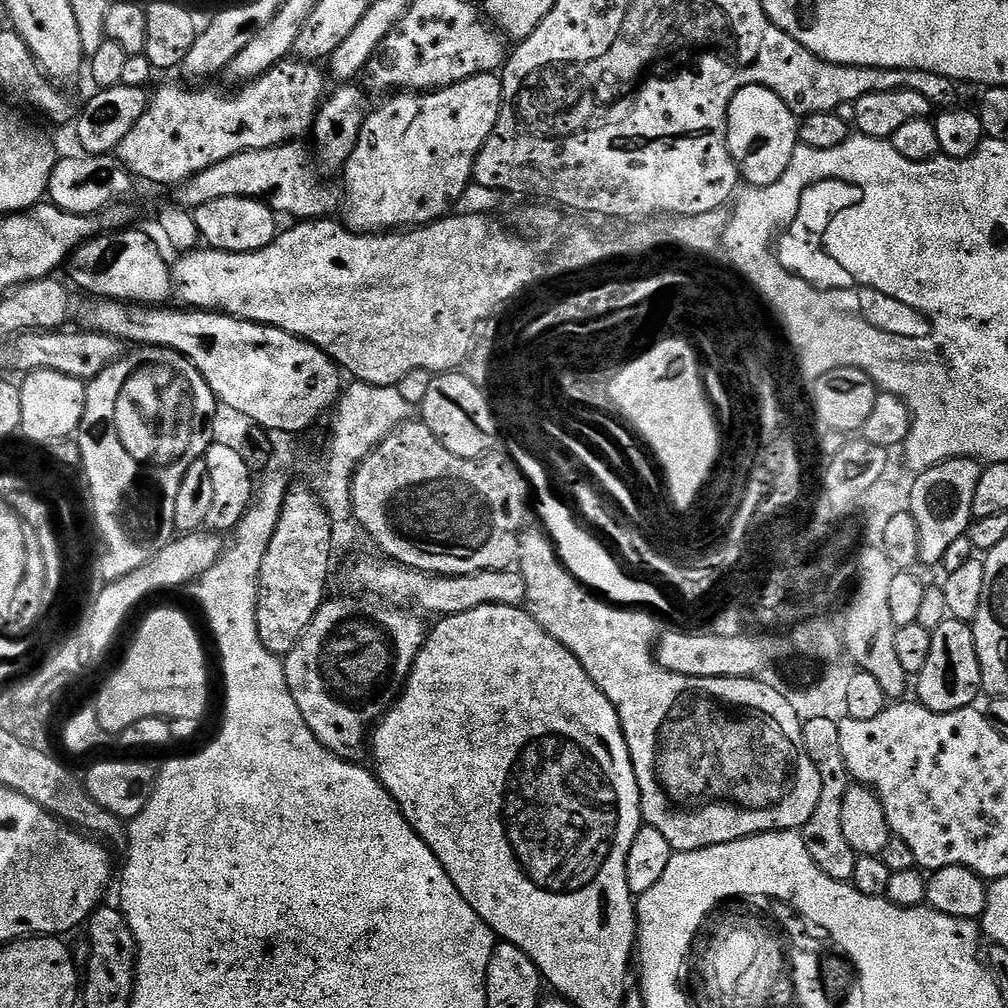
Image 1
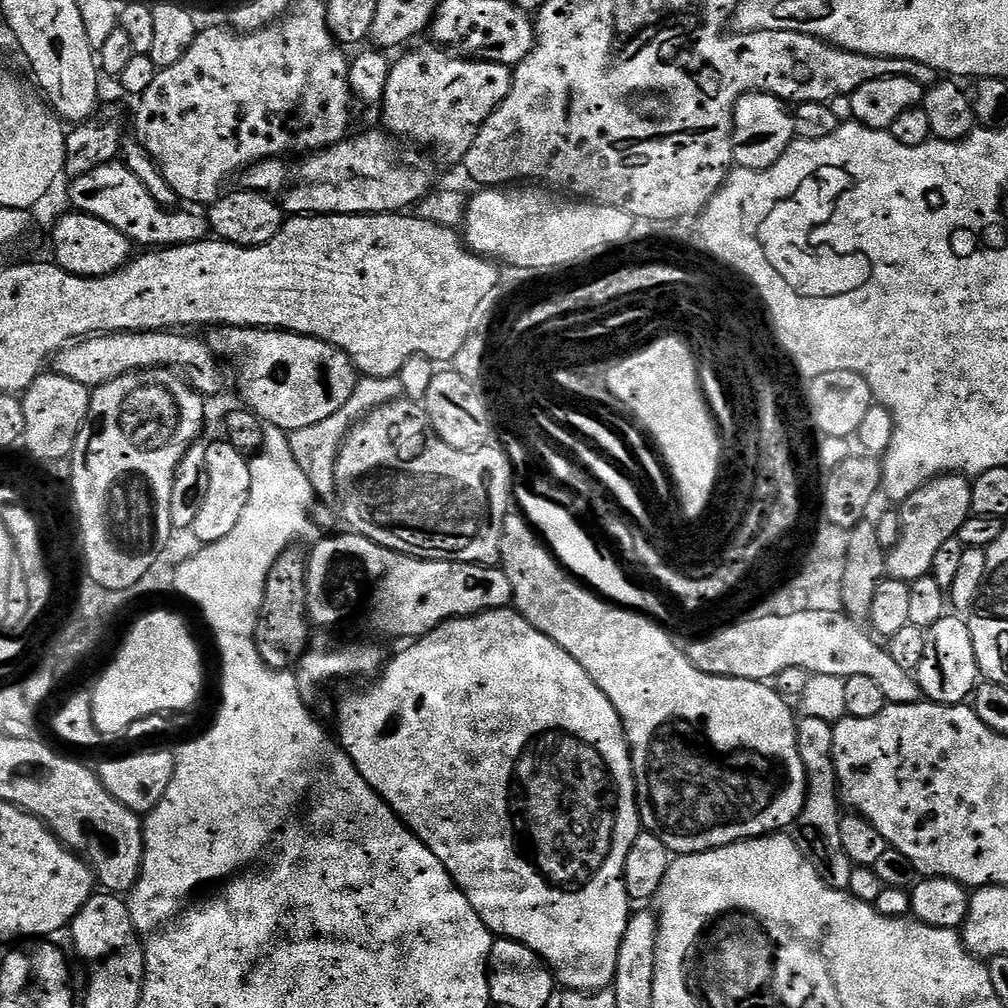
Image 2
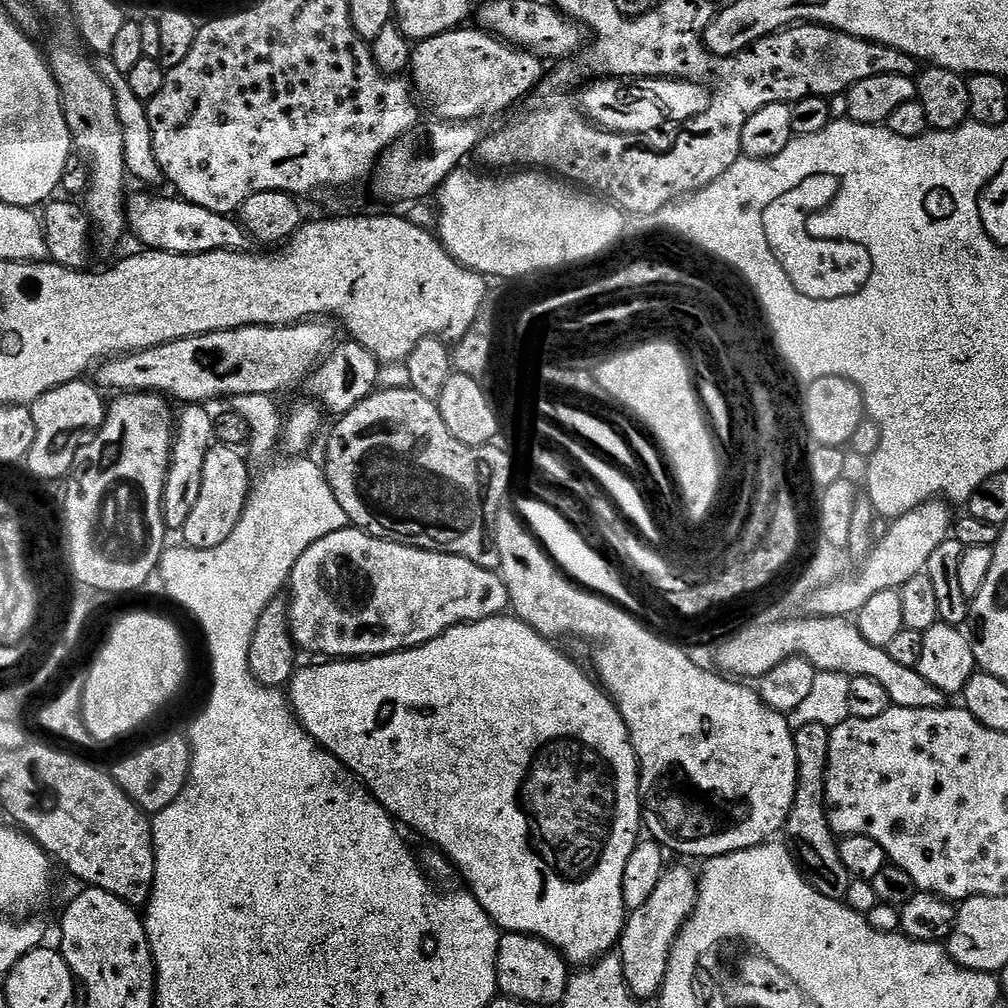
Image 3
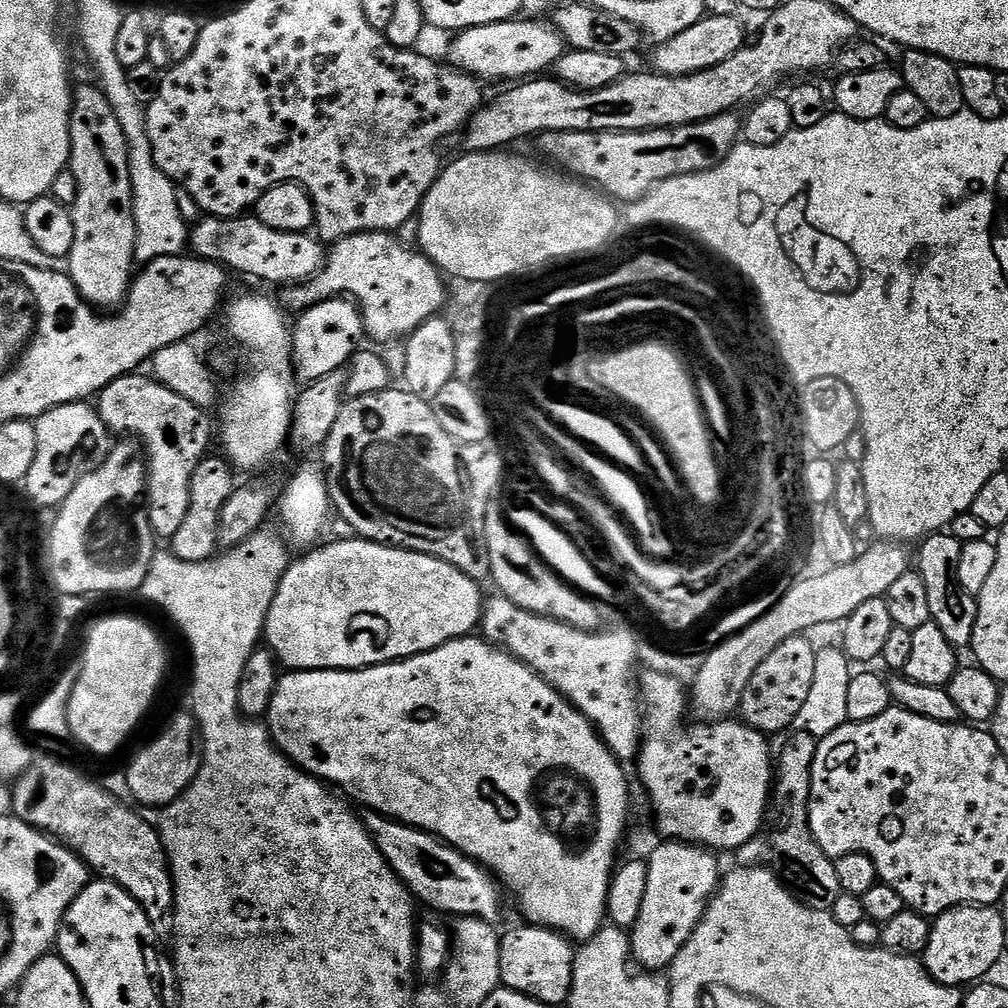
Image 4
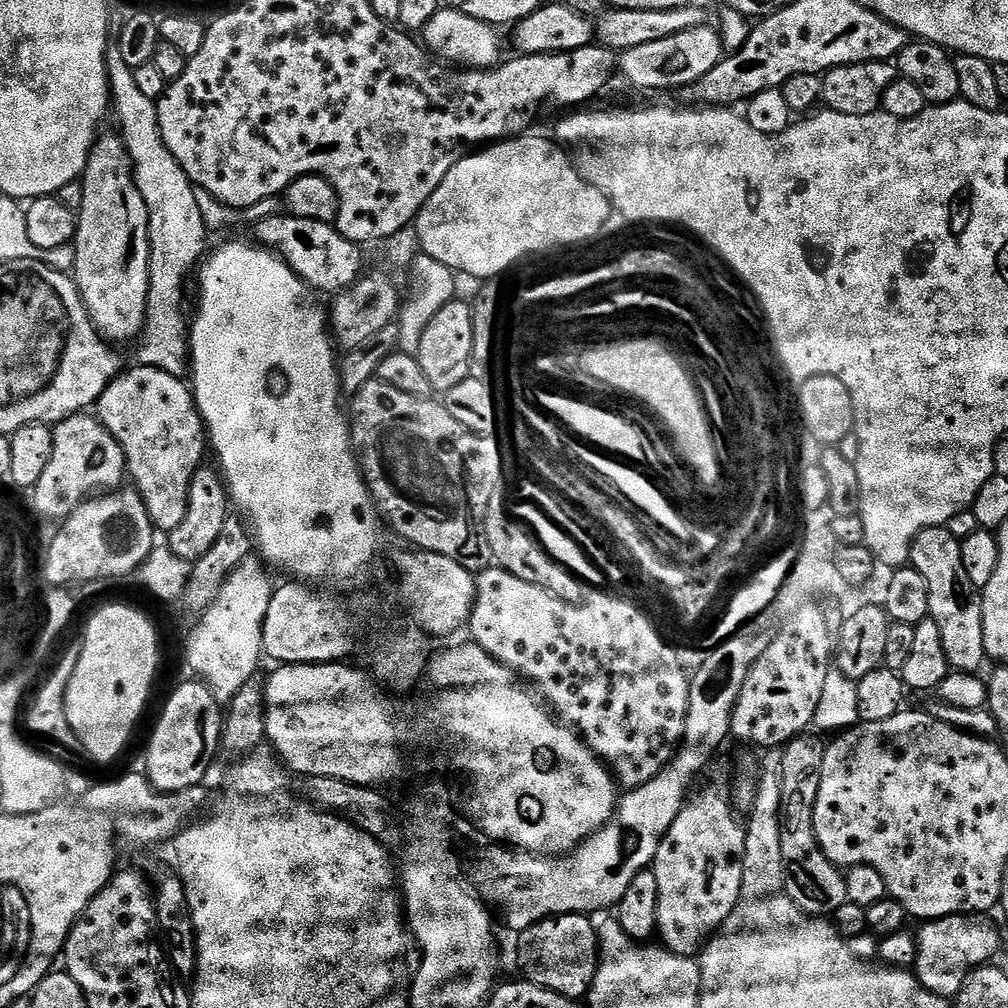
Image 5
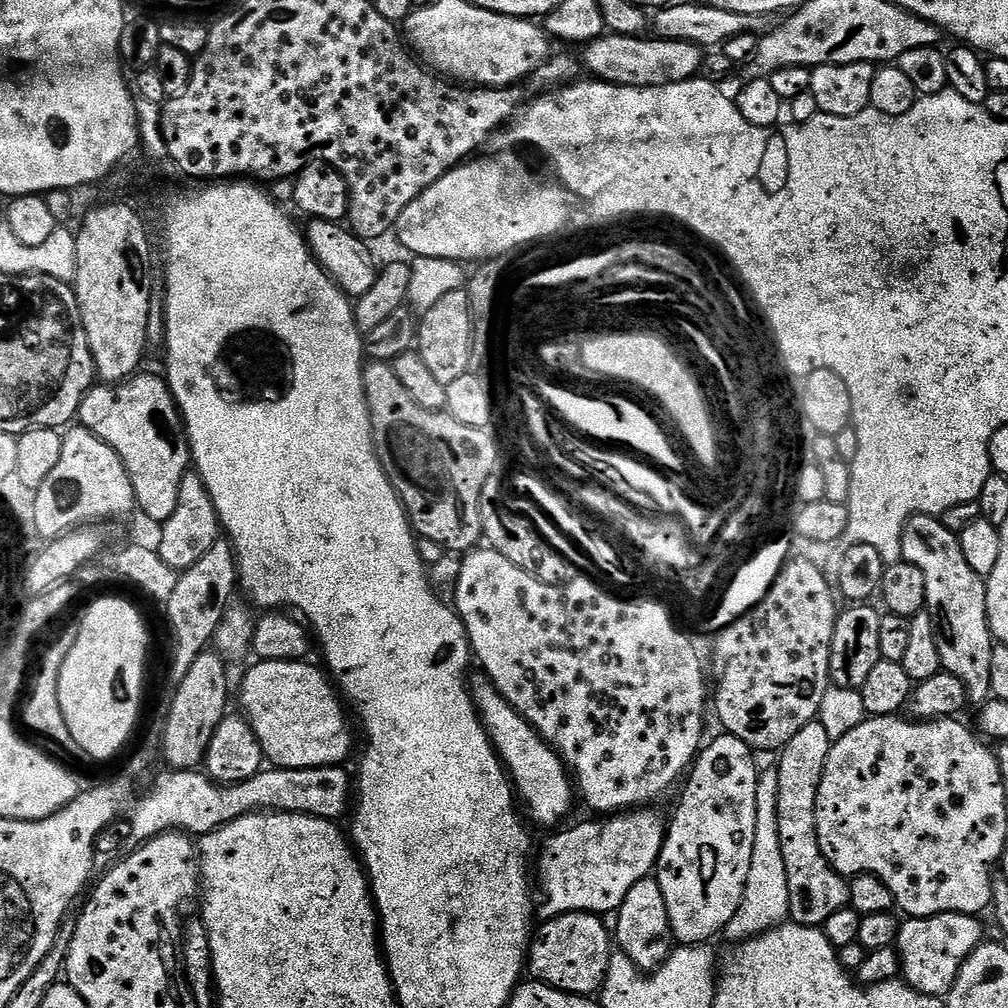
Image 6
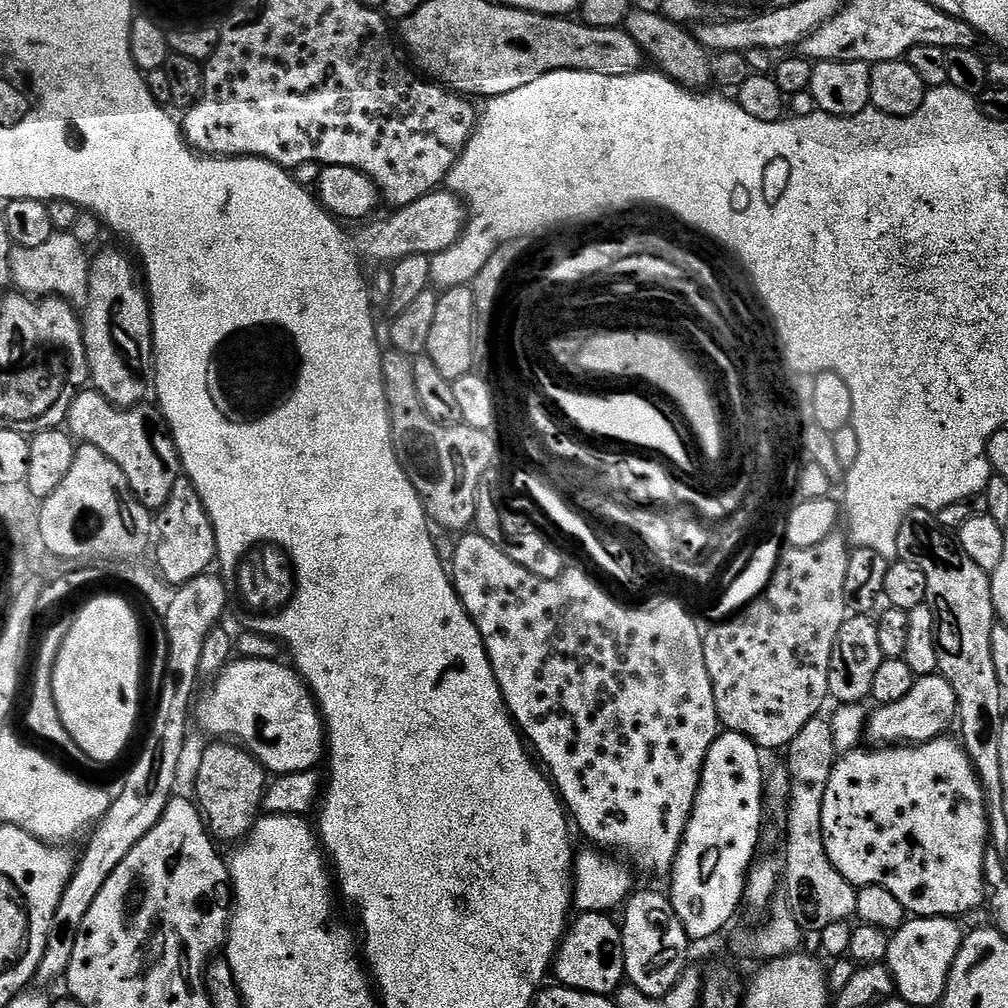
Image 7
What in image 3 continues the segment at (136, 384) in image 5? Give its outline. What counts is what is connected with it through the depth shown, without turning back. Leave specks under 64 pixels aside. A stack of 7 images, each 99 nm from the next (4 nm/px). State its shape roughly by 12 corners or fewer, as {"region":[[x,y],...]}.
{"region":[[203,403],[179,409],[164,526],[182,530],[217,439]]}

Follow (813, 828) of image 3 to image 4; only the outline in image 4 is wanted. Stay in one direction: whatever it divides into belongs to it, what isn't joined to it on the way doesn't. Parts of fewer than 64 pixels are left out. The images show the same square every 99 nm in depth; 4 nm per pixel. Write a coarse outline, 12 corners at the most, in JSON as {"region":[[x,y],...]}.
{"region":[[793,731],[778,755],[774,852],[801,893],[830,906],[836,860],[810,826],[818,737]]}

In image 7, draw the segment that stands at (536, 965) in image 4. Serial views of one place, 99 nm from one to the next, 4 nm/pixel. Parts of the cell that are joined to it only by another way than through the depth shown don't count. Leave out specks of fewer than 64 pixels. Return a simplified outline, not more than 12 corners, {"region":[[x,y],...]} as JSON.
{"region":[[603,912],[569,923],[557,985],[606,997],[626,980],[620,924]]}

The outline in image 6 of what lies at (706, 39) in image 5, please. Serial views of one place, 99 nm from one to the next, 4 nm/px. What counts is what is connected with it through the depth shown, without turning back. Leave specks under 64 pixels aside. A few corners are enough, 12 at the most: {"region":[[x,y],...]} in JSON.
{"region":[[605,34],[582,64],[606,84],[691,80],[696,44]]}

